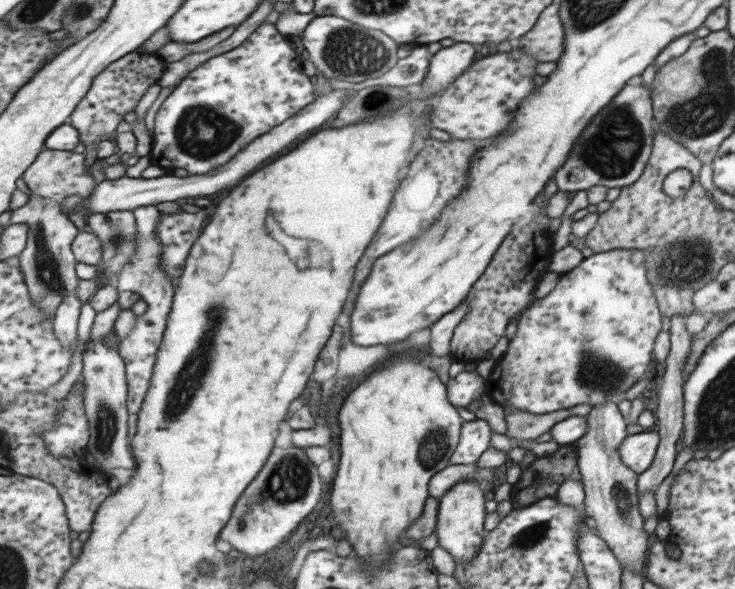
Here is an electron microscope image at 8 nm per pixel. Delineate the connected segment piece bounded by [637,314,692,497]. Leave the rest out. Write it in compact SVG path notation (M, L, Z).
M674 314L671 317L671 349L668 353L666 361L666 371L664 377L660 381L662 384L658 390L658 408L656 408L656 416L658 416L659 446L656 450L652 464L640 475L640 481L637 485L637 496L640 497L649 490L656 491L658 484L664 480L672 472L676 455L680 448L680 438L683 432L683 384L686 380L683 375L685 360L690 354L692 346L691 334L686 329L686 318L680 314Z

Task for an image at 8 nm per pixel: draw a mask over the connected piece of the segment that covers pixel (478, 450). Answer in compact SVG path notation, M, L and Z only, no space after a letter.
M484 418L466 421L461 428L458 447L450 456L450 465L475 463L491 447L492 433Z

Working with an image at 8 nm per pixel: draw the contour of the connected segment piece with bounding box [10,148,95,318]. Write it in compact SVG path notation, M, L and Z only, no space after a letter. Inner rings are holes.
M45 149L24 172L24 182L30 190L28 203L12 212L11 224L25 224L28 237L24 251L19 254L19 267L26 277L32 300L44 316L53 318L66 296L76 293L79 278L75 273L77 260L72 252L72 242L79 234L78 228L64 216L62 205L72 196L88 198L94 187L92 173L88 172L85 153Z

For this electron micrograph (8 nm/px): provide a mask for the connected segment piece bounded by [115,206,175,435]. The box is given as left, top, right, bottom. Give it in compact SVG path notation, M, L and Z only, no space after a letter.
M144 206L136 208L133 211L136 219L136 251L132 258L124 265L115 280L118 292L132 291L139 294L140 298L146 302L148 309L137 316L136 325L130 331L125 339L119 343L117 351L125 362L125 373L127 378L127 409L128 409L128 426L130 434L134 435L137 431L138 413L140 412L144 397L150 387L156 355L163 339L164 331L168 321L168 314L172 307L173 294L175 285L171 278L159 268L162 265L162 245L160 238L156 237L156 225L160 217L164 216L159 212L156 206Z

